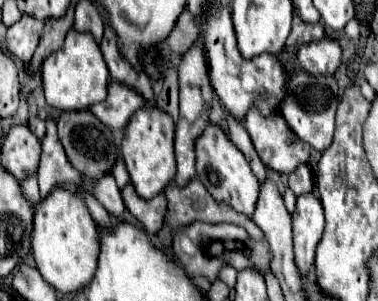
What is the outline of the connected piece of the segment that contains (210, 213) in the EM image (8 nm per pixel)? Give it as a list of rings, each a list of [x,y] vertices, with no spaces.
[[[195,177],[187,187],[177,187],[175,183],[169,183],[163,191],[169,199],[169,211],[167,221],[173,229],[179,229],[181,225],[189,225],[195,219],[203,223],[237,223],[247,229],[253,241],[263,241],[265,235],[261,235],[261,229],[253,223],[247,215],[237,215],[233,207],[227,207],[225,203],[217,203],[209,191],[205,191],[203,183]]]

